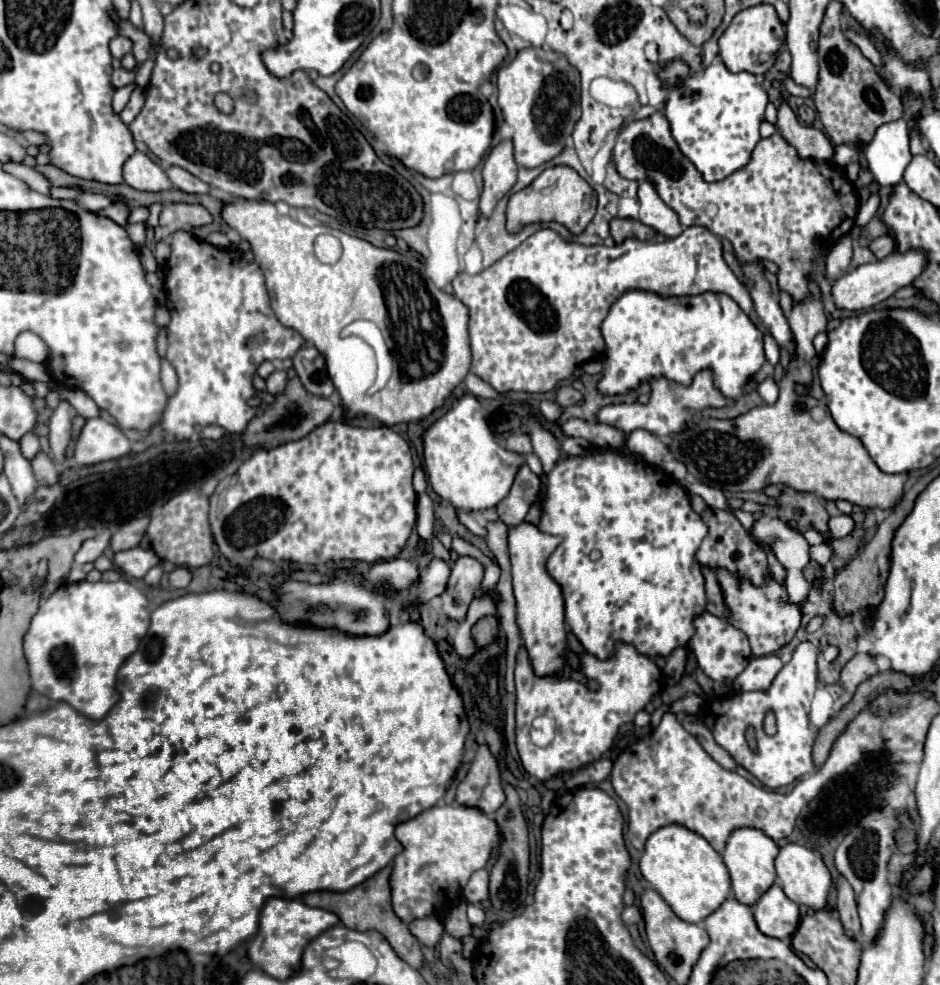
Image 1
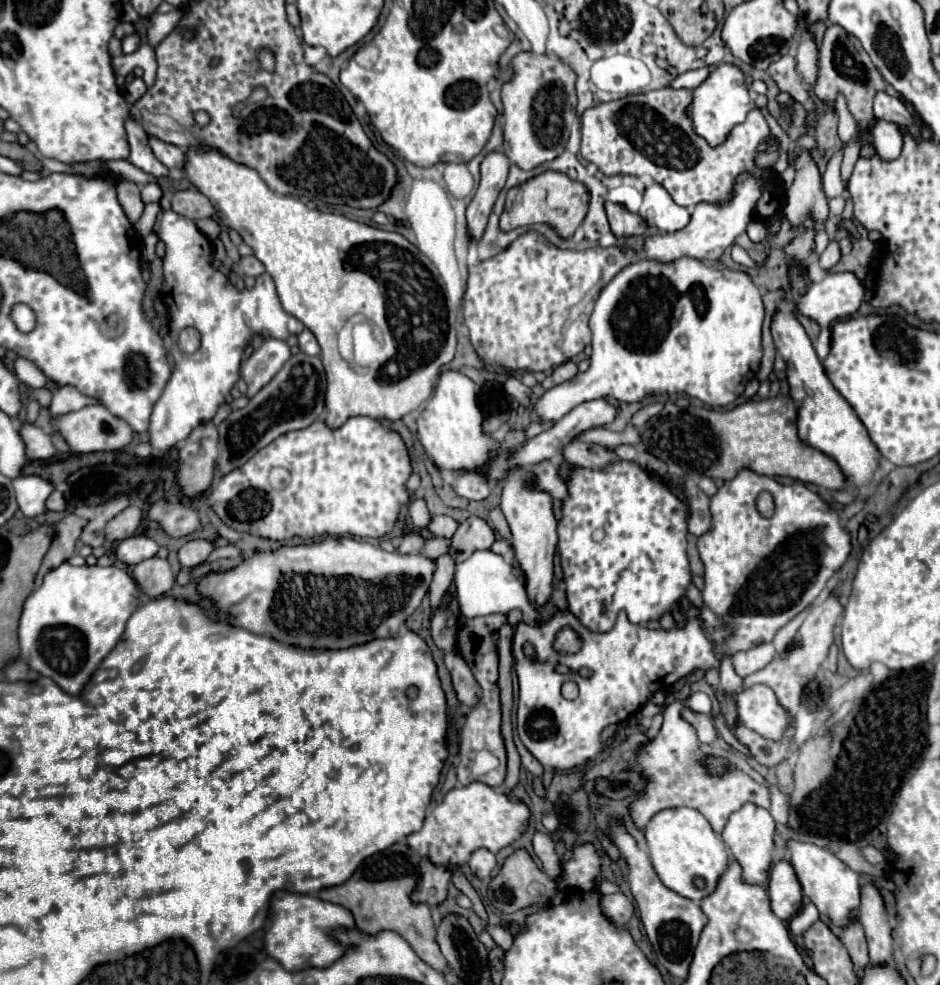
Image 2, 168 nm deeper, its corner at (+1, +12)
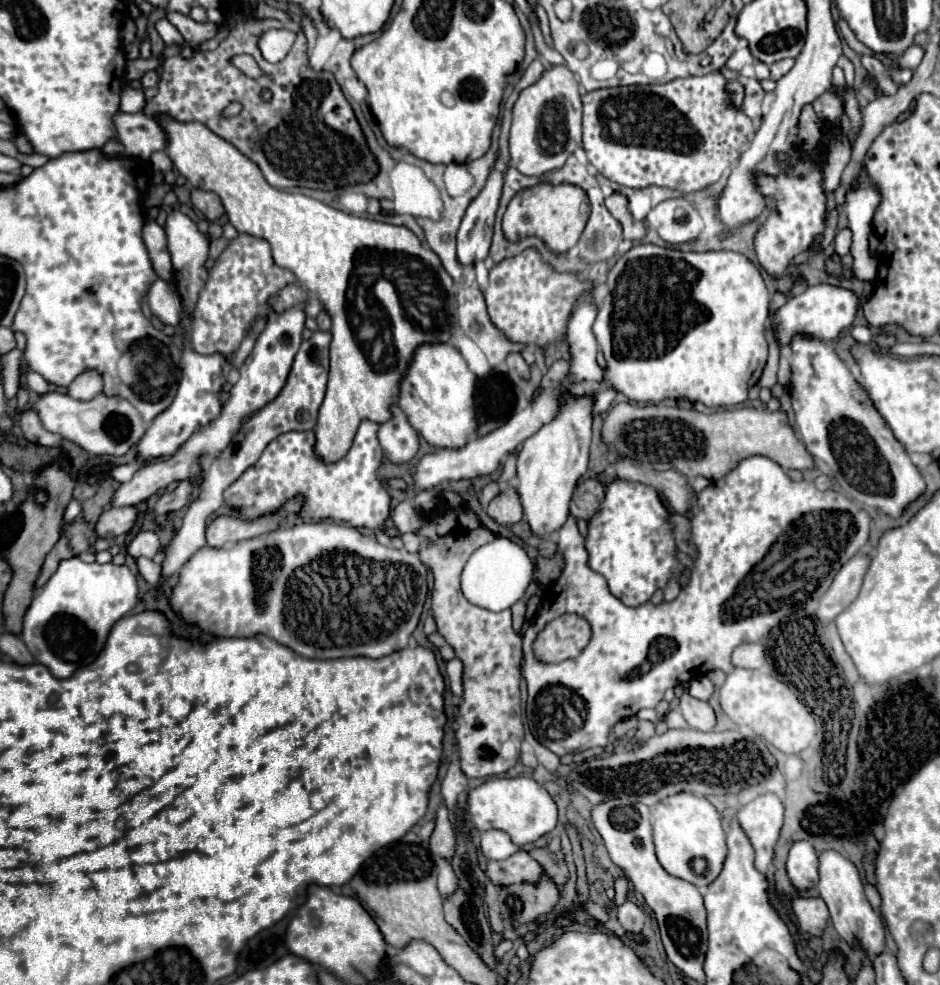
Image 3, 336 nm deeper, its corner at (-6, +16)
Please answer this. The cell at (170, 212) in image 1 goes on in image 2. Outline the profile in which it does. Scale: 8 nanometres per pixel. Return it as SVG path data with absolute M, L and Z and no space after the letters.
M196 188L190 190L180 190L172 196L172 210L190 218L190 220L198 220L198 218L212 218L214 216L214 206L210 204L210 200L198 192Z

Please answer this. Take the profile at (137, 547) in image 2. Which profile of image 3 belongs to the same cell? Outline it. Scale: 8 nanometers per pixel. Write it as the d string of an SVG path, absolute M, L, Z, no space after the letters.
M139 532L131 544L127 546L127 552L133 556L133 558L139 558L139 556L145 556L145 558L153 558L157 552L161 550L161 542L159 542L159 536L155 532Z

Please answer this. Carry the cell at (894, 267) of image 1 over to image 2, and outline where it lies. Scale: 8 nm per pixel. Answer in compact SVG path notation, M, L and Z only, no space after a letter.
M834 272L834 274L826 274L824 280L814 282L808 288L808 292L798 298L796 306L800 314L812 318L820 326L828 326L834 320L852 316L860 308L862 300L864 300L864 284L860 282L860 278L854 272Z

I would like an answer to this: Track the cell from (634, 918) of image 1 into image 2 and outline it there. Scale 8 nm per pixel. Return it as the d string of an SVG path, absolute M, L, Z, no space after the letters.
M622 892L602 896L602 910L618 926L624 926L634 916L634 904Z

